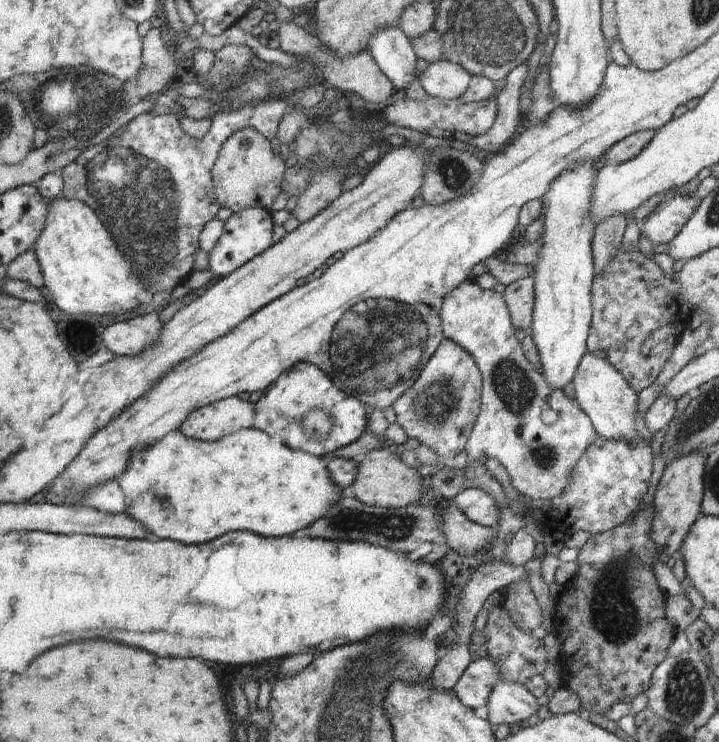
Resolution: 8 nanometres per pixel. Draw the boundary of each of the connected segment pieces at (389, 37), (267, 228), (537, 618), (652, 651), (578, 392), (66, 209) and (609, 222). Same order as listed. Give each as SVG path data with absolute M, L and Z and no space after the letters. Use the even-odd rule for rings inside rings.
M398 26L378 30L370 38L367 50L397 93L403 92L418 80L417 58L410 46L410 39Z
M253 207L233 213L224 226L224 234L220 236L216 248L209 254L209 270L216 276L226 277L240 266L244 266L246 262L260 256L262 252L266 252L270 246L273 246L274 226L271 211L266 211L264 208Z
M526 580L512 582L503 606L508 610L510 620L512 624L516 624L516 628L528 632L538 640L545 638L547 632L540 627L542 626L541 607L534 596L530 582Z
M654 500L638 510L632 520L606 533L591 535L578 552L578 572L566 584L556 602L554 632L560 644L560 664L570 673L568 688L578 696L580 708L604 715L618 702L630 702L652 687L654 670L667 658L676 632L665 616L667 596L654 574L659 551L650 536L654 520Z
M586 352L578 364L573 380L575 400L578 406L604 440L628 440L630 444L651 442L652 432L646 428L645 416L638 412L639 396L624 380L622 374L606 360L598 358L592 352Z
M59 196L48 202L44 230L33 249L50 291L48 302L68 314L124 314L139 308L142 280L136 278L132 262L124 260L98 216L76 198Z
M616 214L616 216L610 216L610 218L602 220L600 226L595 228L592 238L594 278L602 270L606 270L610 260L620 252L627 223L622 214Z

